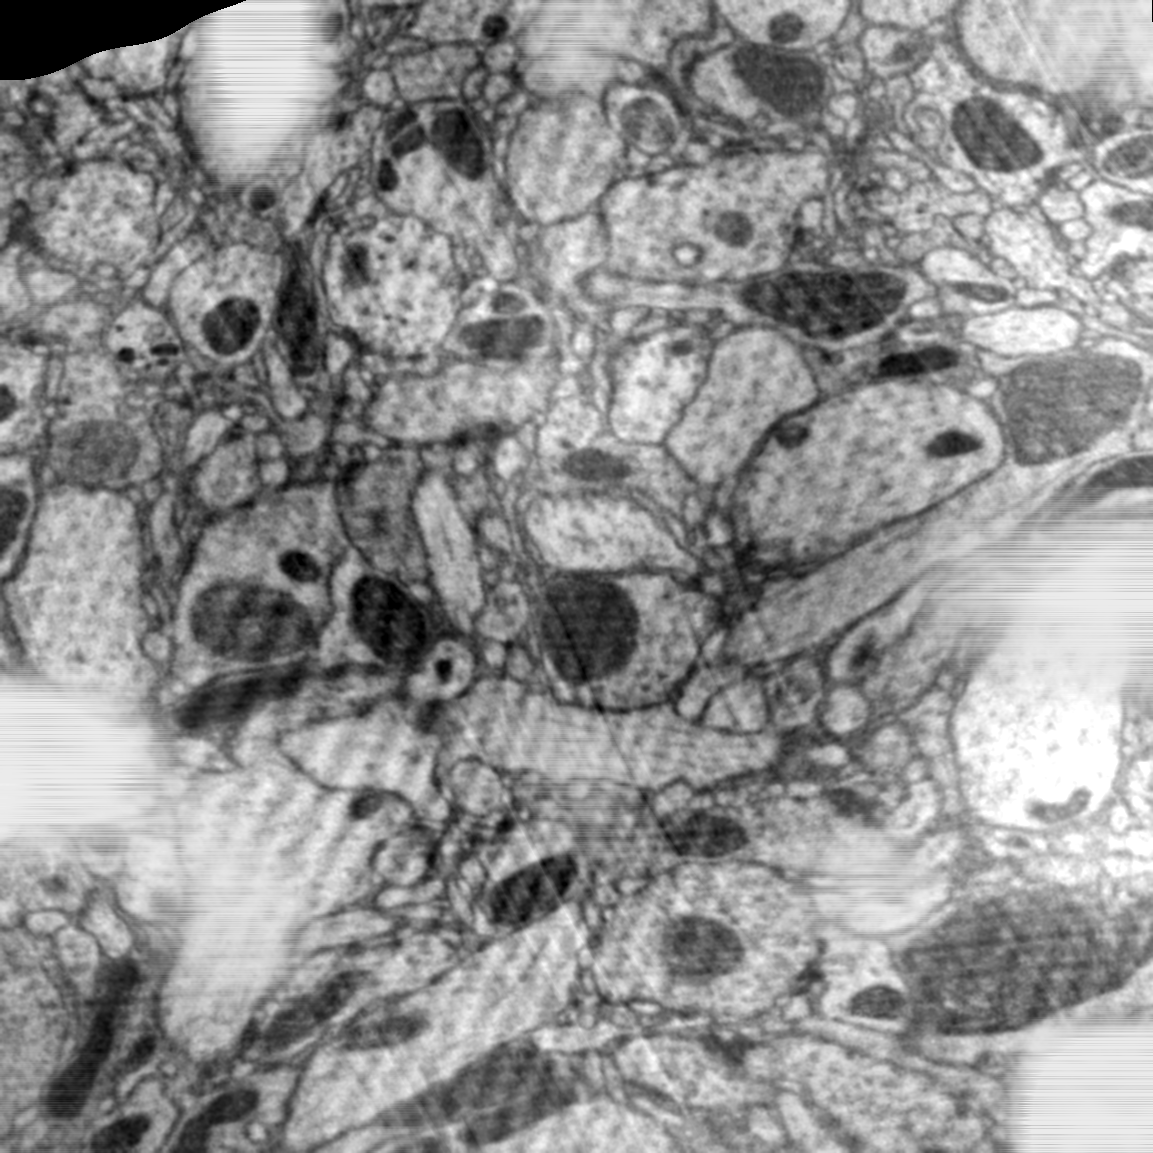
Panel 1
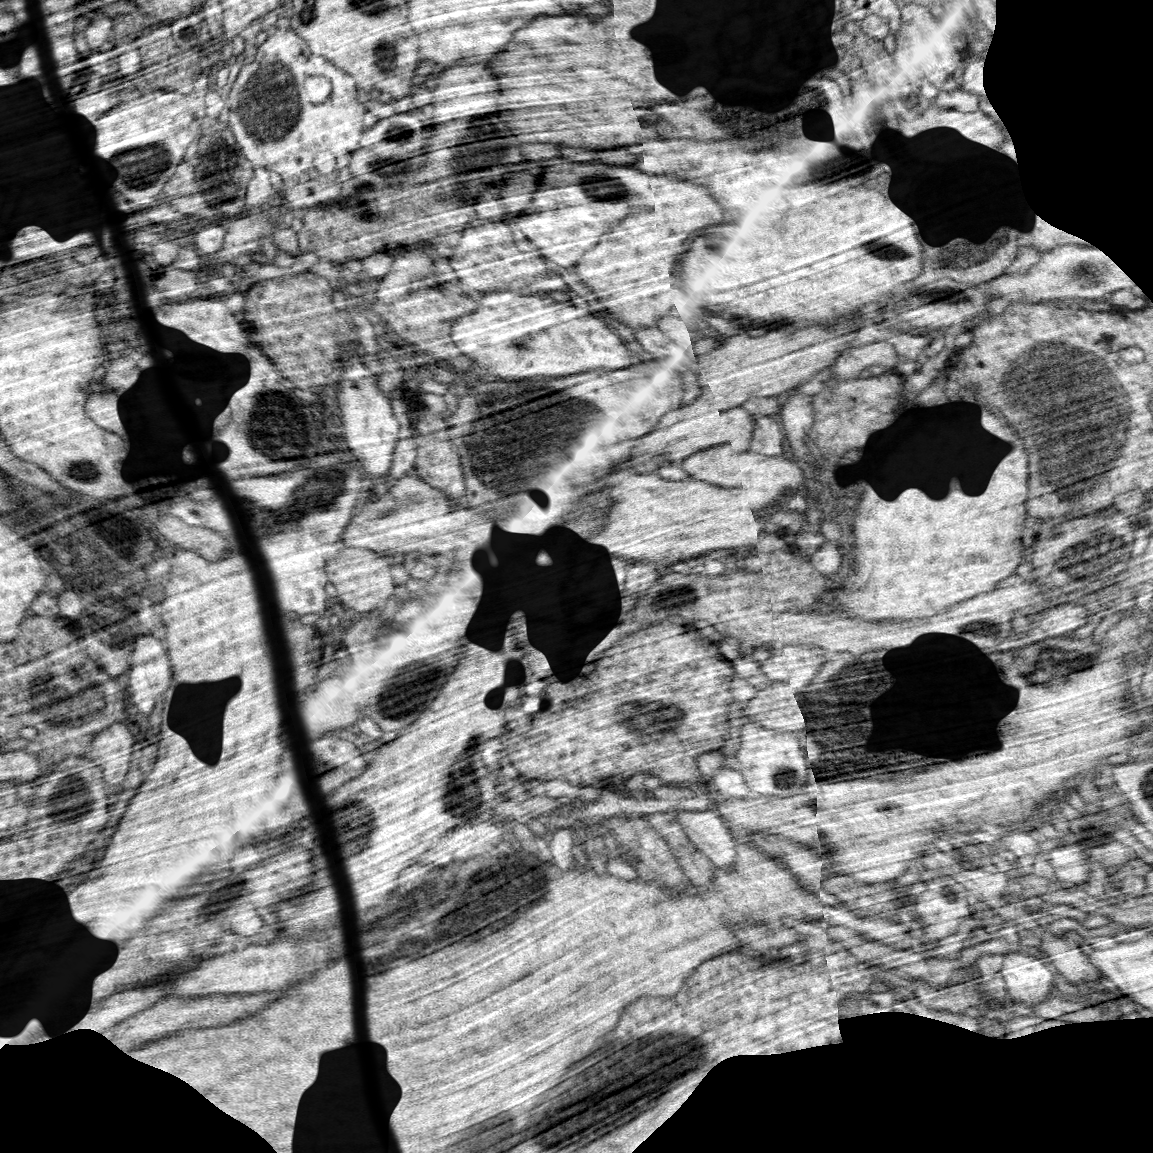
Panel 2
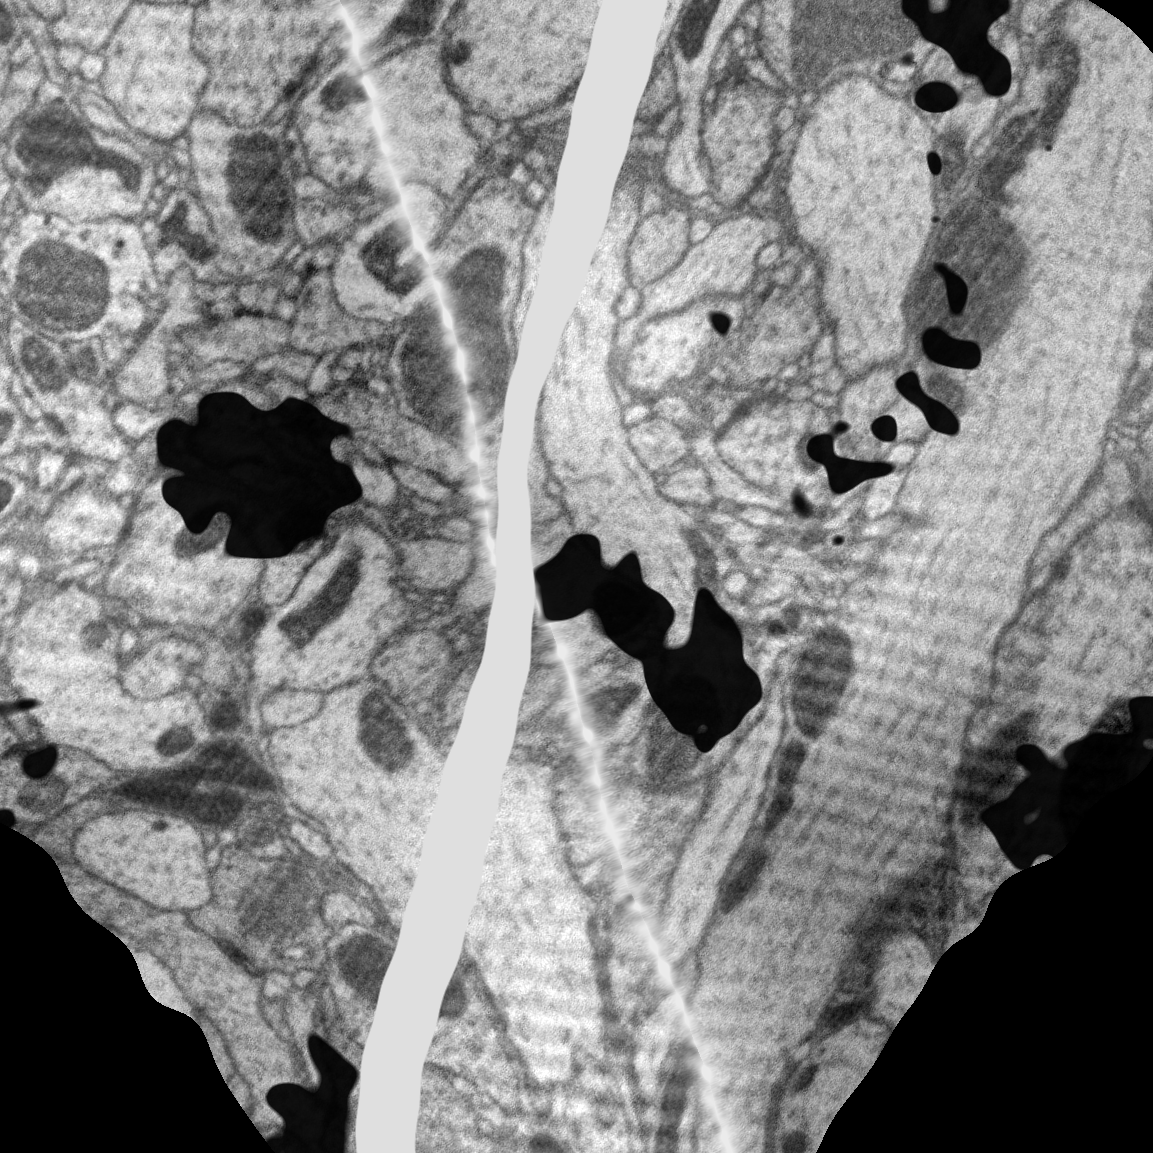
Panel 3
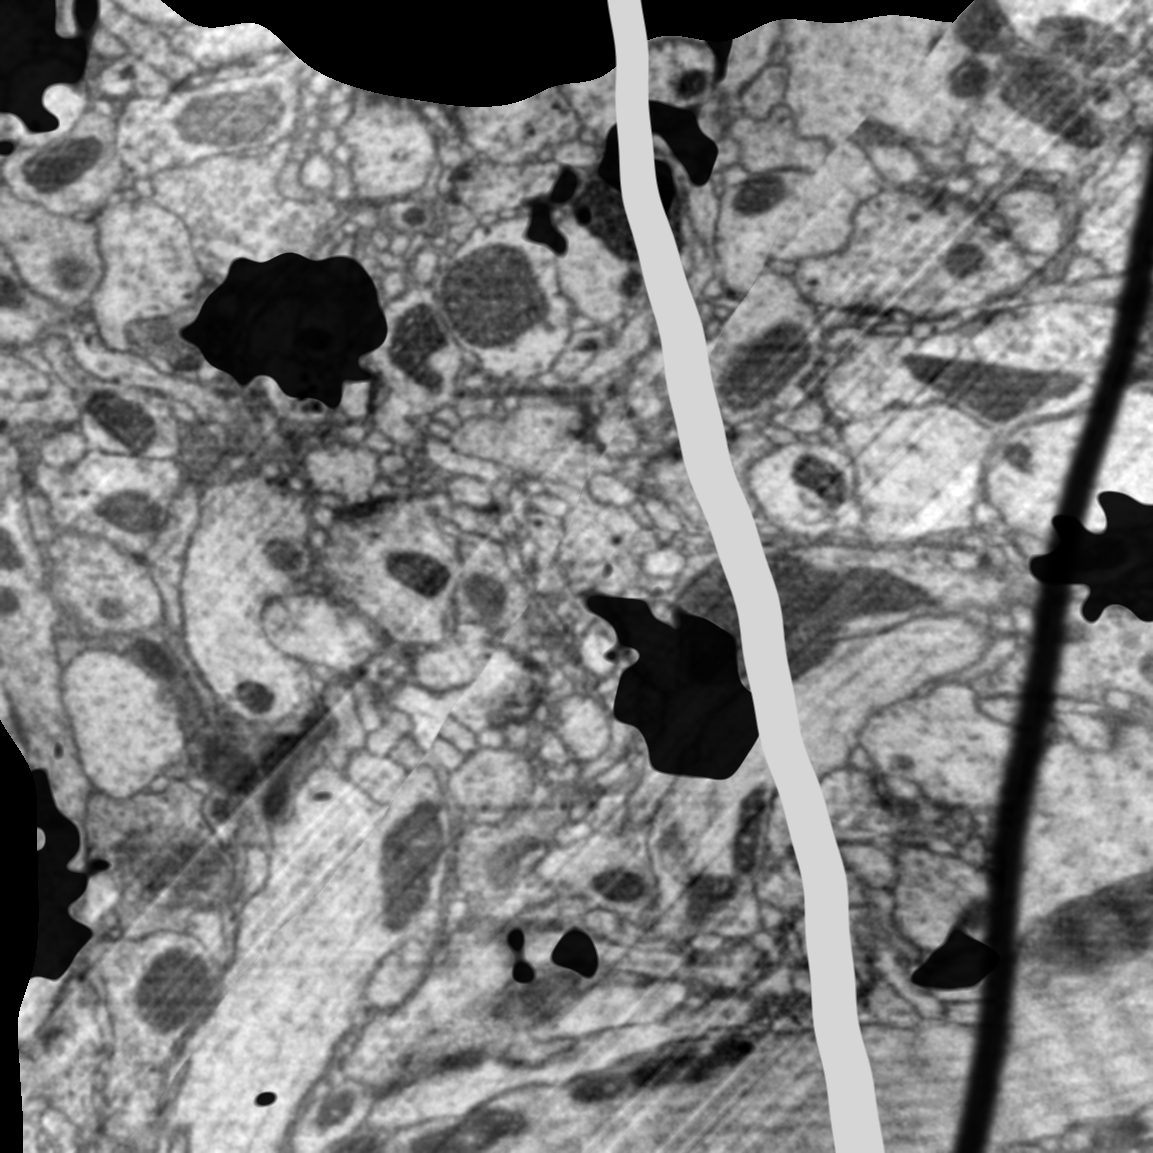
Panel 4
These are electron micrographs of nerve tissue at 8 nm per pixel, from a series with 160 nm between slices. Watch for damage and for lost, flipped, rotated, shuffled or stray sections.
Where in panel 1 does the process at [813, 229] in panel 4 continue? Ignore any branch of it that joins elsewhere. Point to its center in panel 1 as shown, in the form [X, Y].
[563, 156]

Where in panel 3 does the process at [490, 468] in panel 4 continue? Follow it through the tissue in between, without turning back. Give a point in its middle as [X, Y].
[134, 421]

